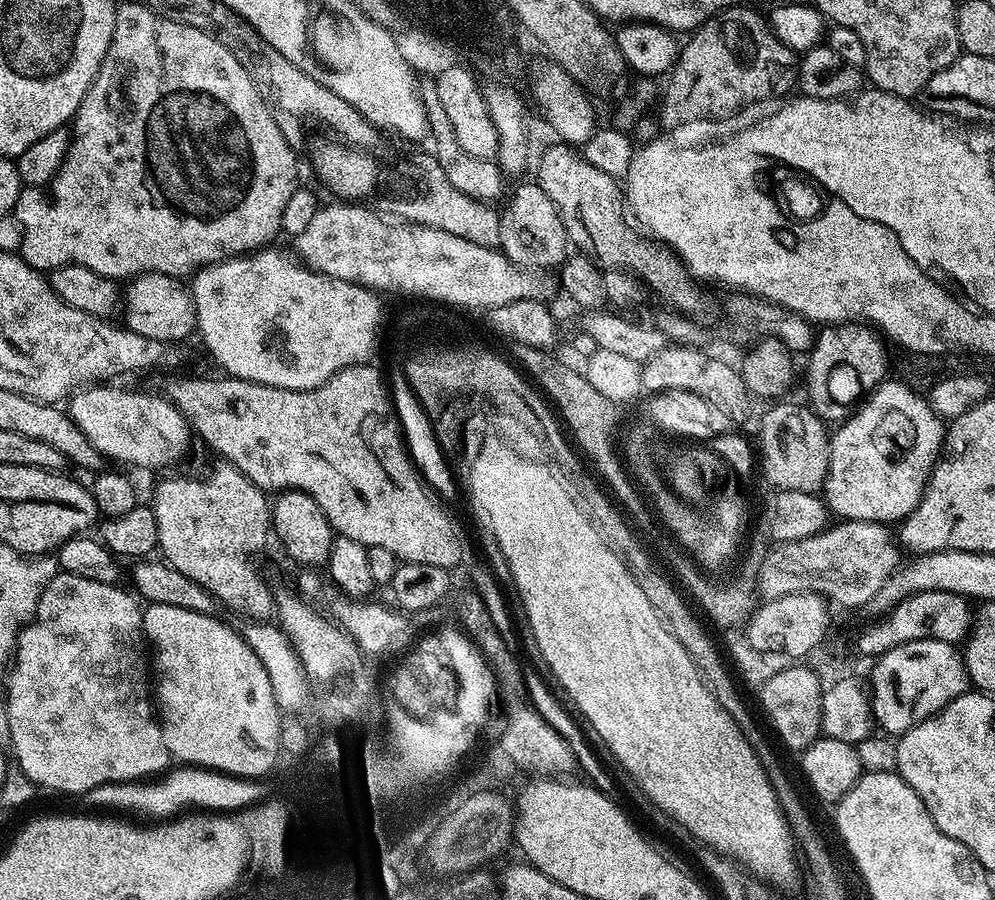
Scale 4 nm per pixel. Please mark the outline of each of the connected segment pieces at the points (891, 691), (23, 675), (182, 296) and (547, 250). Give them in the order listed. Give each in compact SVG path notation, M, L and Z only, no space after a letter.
M915 640L900 644L884 656L875 661L872 668L872 688L870 684L870 703L872 706L872 719L877 725L885 728L885 733L903 734L916 724L921 724L936 712L941 712L954 698L963 692L969 691L970 681L968 672L964 669L964 658L961 649L954 644L938 642L937 640Z
M63 570L57 571L56 576L48 583L38 602L34 619L21 628L20 634L16 638L14 655L11 657L10 667L7 669L7 671L9 670L8 693L2 700L2 707L8 715L10 751L16 755L15 767L32 784L35 784L37 789L49 788L52 792L84 792L84 794L88 794L93 788L106 784L121 784L124 781L140 782L145 778L156 778L169 767L170 757L164 741L164 729L154 711L154 692L150 687L150 652L146 647L142 604L135 595L132 597L122 589L123 587L114 584L94 582L90 578L78 578Z
M146 272L137 276L122 292L122 312L124 308L123 327L129 332L145 336L147 340L167 340L181 342L188 335L197 331L196 307L192 301L191 291L184 288L175 276Z
M539 183L520 184L507 197L508 205L500 212L500 246L499 251L503 252L504 257L512 264L517 264L523 270L533 270L532 268L552 268L564 263L570 252L570 241L566 230L562 226L562 218L550 202L550 194L542 190Z

